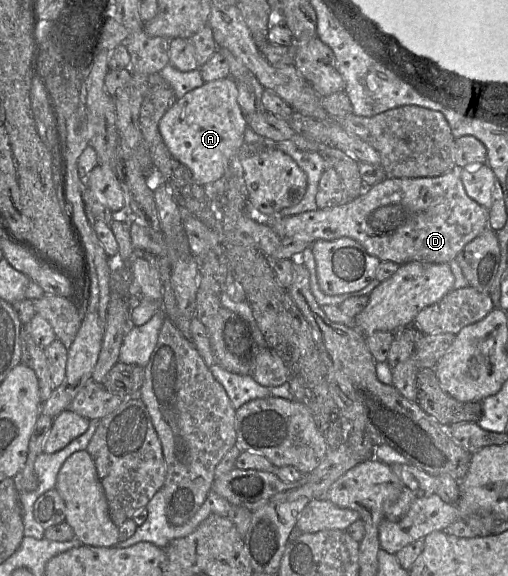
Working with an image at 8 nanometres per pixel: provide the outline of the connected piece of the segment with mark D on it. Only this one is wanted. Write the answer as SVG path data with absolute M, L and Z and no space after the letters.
M454 166L454 168L451 169L449 172L436 177L420 177L420 178L387 177L380 183L374 186L367 187L361 195L359 195L357 198L350 202L335 205L324 209L317 208L316 210L307 211L291 216L275 216L274 218L272 218L270 226L280 238L292 237L294 239L303 240L308 243L308 247L310 247L310 245L317 240L336 240L338 238L348 237L361 244L369 255L376 257L379 261L393 262L398 265L414 261L422 263L449 263L450 261L455 259L457 253L461 250L461 248L465 244L467 244L469 241L475 238L484 229L488 228L486 209L477 204L466 194L466 190L459 176L459 169L461 168Z

